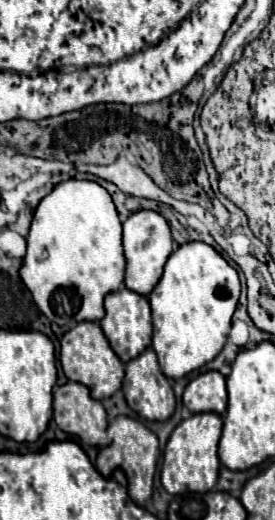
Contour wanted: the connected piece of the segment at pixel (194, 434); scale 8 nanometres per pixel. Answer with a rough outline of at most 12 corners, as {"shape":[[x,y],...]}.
{"shape":[[196,413],[170,435],[168,493],[216,485],[222,419]]}

